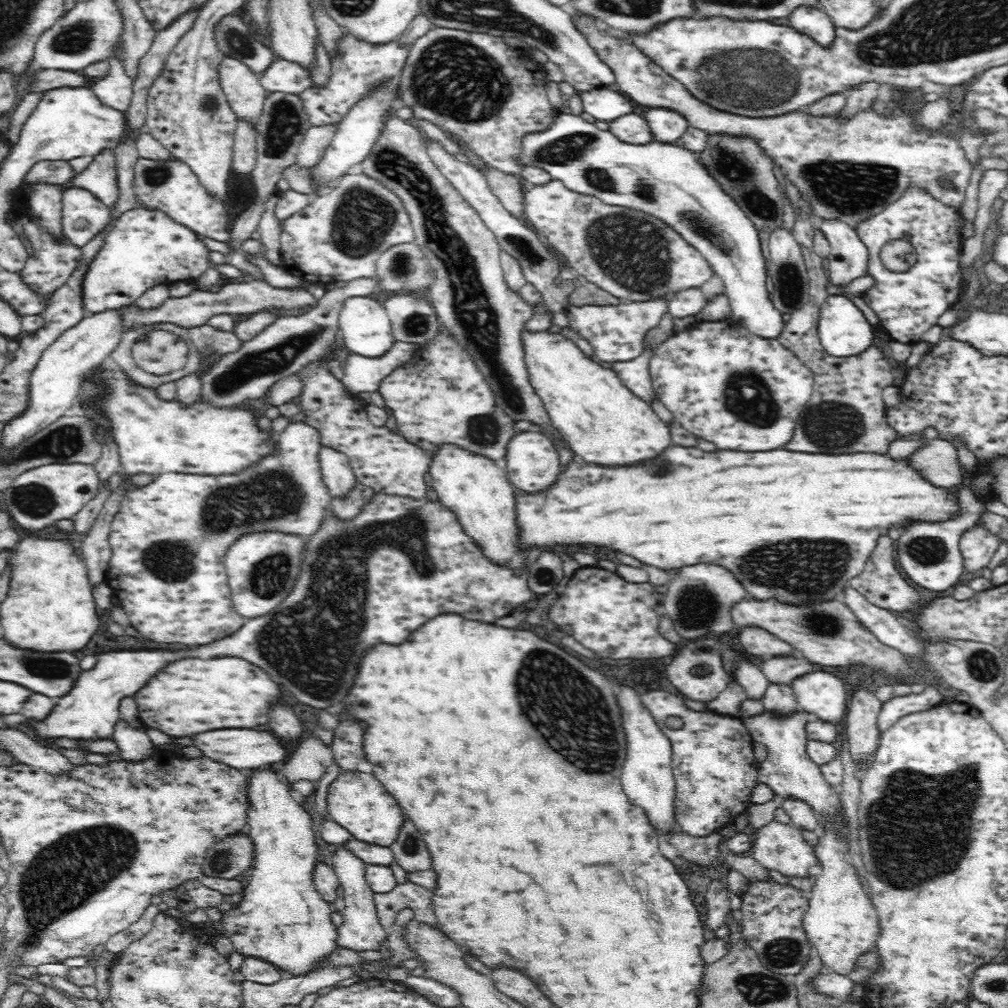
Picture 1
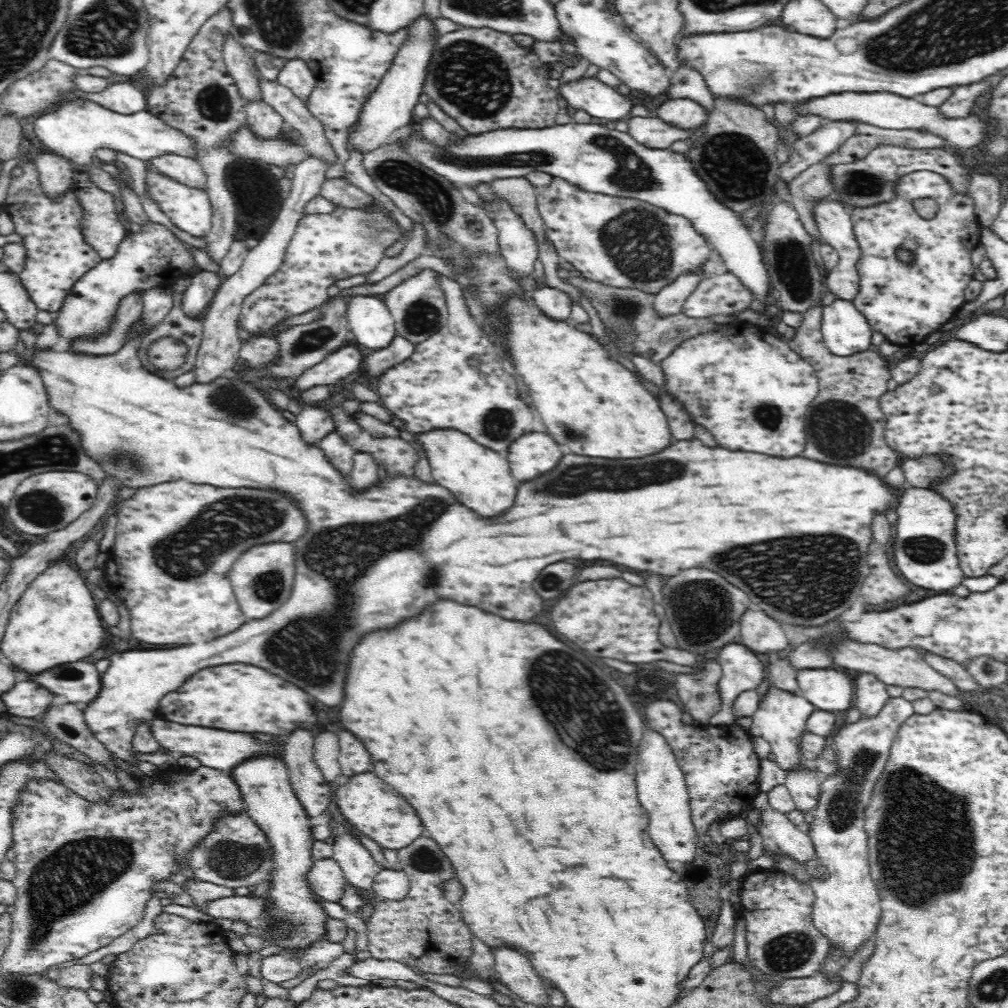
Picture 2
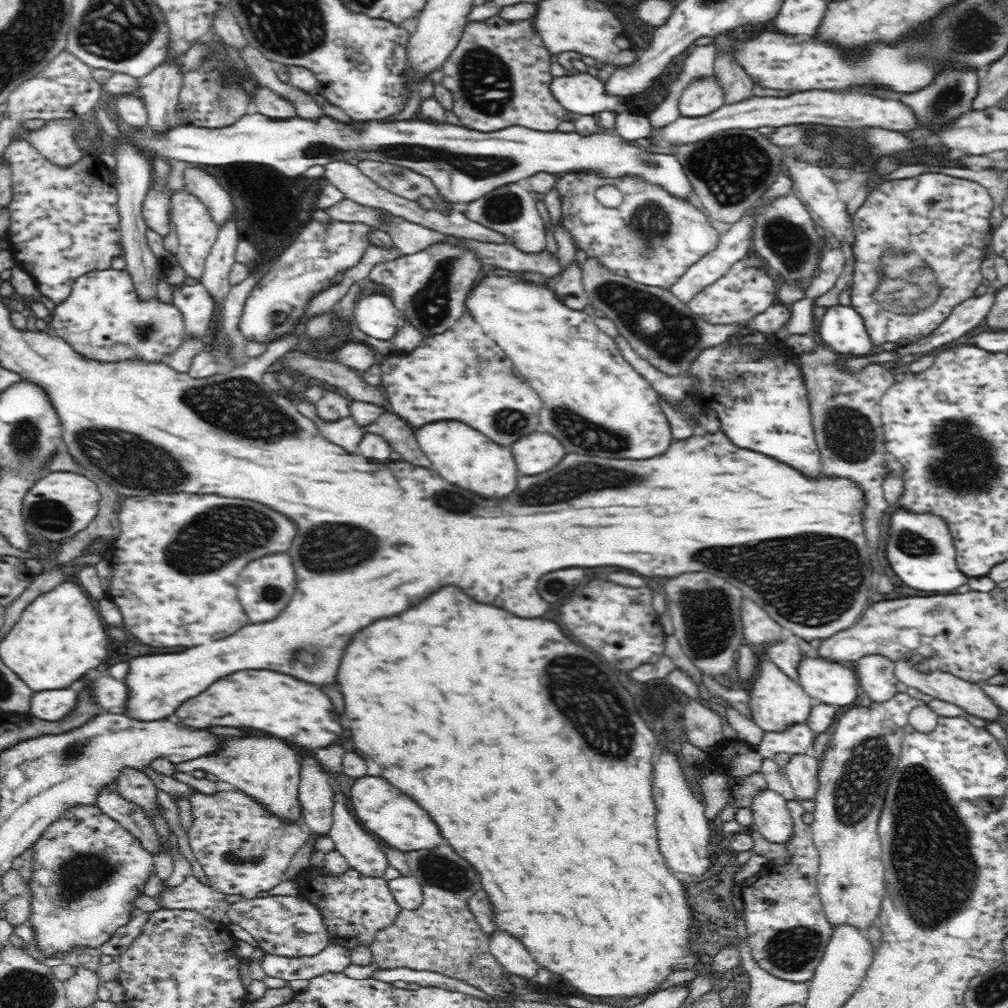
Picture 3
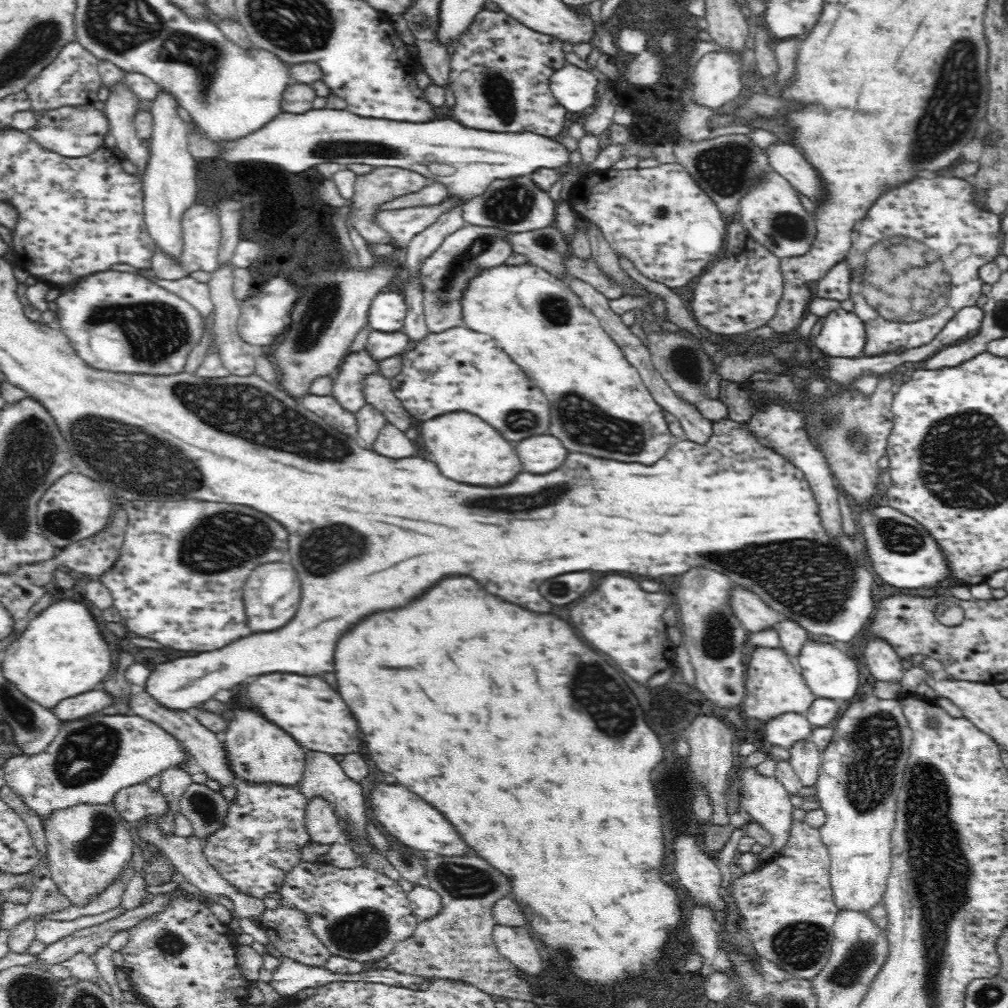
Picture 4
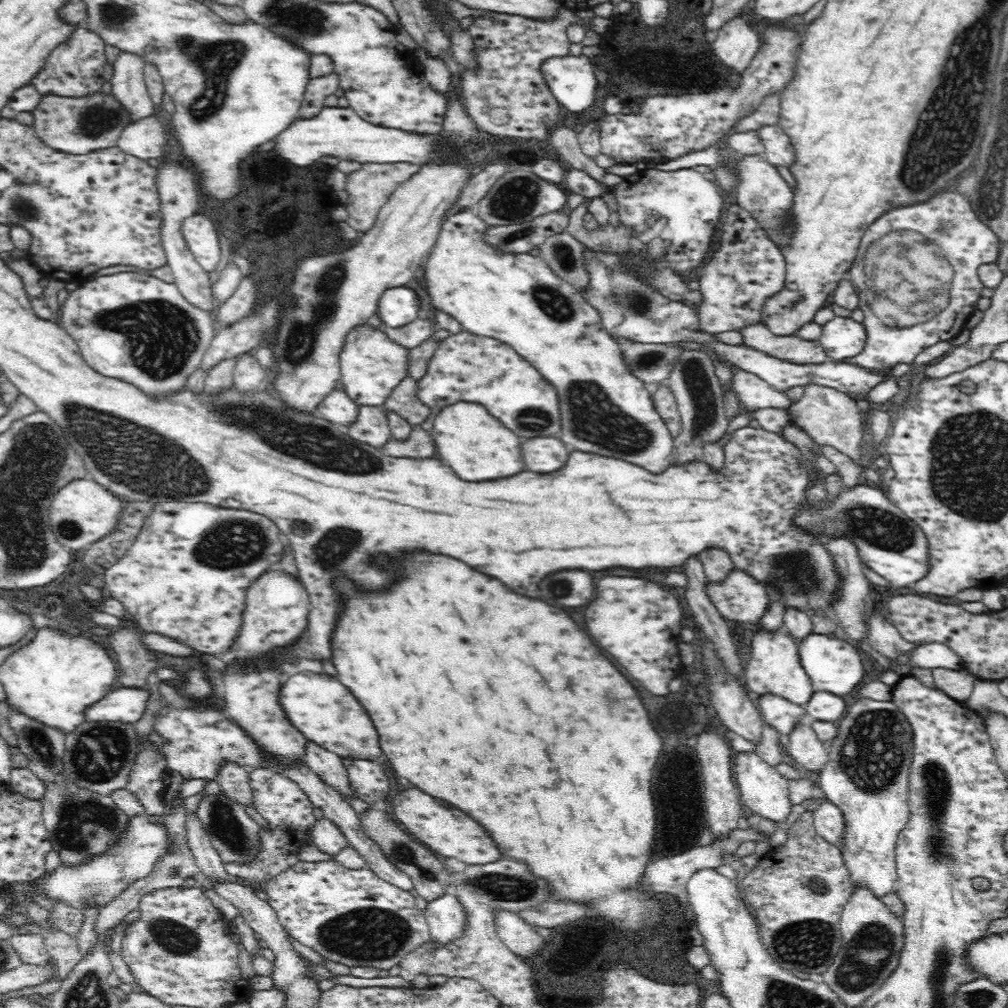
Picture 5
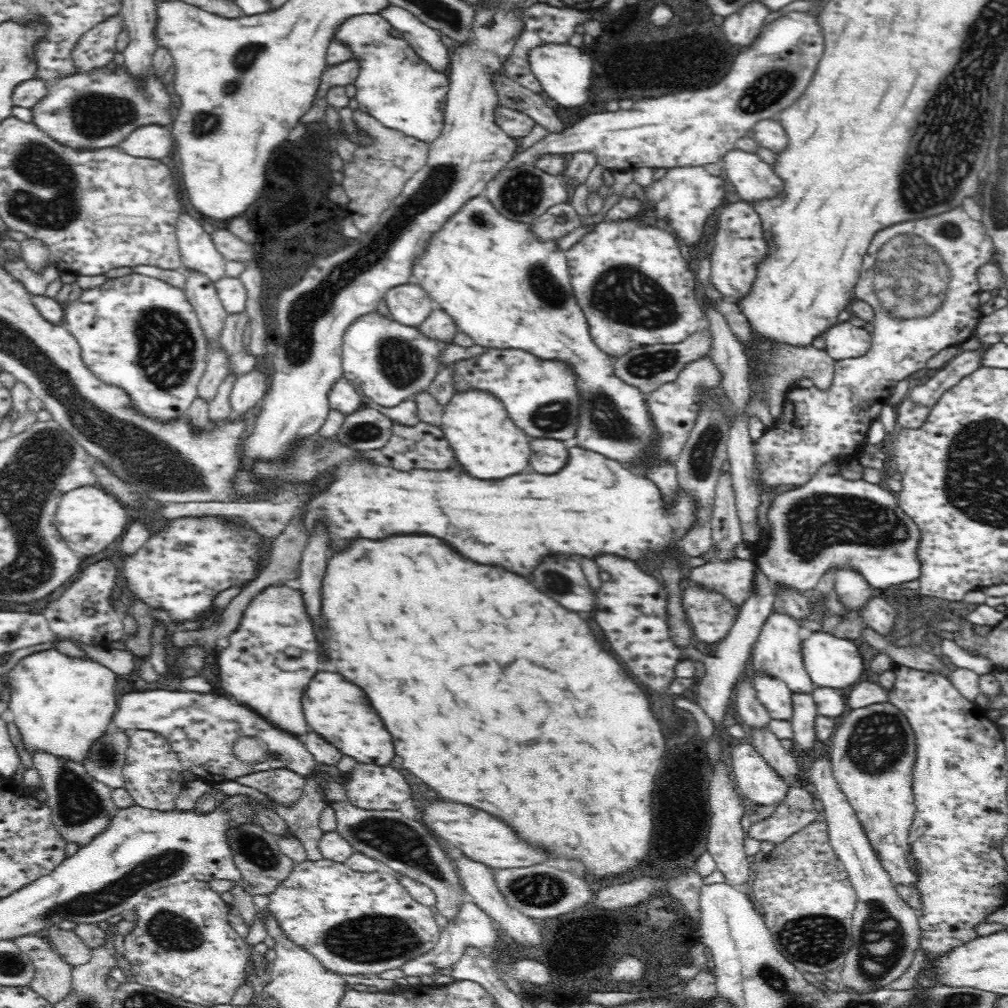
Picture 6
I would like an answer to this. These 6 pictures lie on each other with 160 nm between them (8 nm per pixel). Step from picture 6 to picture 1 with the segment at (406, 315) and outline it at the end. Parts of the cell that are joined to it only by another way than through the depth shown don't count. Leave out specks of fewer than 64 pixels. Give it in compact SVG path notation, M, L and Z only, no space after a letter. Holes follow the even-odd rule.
M354 296L344 302L344 308L339 315L339 328L342 330L346 348L354 355L367 356L369 359L376 359L386 354L395 341L386 309L380 302L366 296Z

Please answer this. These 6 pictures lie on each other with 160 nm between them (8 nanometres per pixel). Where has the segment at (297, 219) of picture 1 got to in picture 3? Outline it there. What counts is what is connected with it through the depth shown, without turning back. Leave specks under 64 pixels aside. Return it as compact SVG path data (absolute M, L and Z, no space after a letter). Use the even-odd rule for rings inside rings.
M312 220L300 232L296 242L280 256L280 260L277 258L276 264L269 266L269 270L252 288L238 322L238 330L244 338L268 344L286 336L294 322L303 316L312 298L318 292L326 291L338 272L348 271L360 263L367 249L372 246L372 231L376 229L360 222L334 222L330 228L326 228Z

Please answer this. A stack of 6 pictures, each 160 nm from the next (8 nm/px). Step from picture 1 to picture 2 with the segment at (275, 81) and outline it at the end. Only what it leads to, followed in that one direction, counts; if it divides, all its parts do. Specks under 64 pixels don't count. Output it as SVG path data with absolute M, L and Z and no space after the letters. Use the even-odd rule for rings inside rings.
M302 59L285 61L285 65L281 68L277 81L282 86L289 88L304 102L308 101L311 92L319 87L318 80L314 76L311 67Z

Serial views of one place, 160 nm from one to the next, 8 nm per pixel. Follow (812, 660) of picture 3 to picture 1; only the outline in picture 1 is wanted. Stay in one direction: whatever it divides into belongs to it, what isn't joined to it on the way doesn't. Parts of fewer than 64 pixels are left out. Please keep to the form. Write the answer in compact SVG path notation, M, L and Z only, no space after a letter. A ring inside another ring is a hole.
M811 672L791 682L798 708L816 714L825 723L841 724L846 716L846 684L830 672Z

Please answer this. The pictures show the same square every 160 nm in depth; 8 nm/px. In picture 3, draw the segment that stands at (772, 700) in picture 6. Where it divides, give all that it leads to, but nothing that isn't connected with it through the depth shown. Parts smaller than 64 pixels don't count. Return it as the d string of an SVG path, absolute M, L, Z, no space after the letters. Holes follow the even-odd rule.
M797 723L786 731L765 732L759 743L758 753L765 759L772 759L776 754L805 754L814 743L814 733L805 723Z

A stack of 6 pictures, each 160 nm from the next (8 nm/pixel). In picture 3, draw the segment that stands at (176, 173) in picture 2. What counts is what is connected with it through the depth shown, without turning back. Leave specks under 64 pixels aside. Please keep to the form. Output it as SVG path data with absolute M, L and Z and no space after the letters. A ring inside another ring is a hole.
M191 165L182 172L182 175L186 180L186 190L207 206L212 220L219 228L224 228L228 221L234 219L235 208L230 194L210 174Z

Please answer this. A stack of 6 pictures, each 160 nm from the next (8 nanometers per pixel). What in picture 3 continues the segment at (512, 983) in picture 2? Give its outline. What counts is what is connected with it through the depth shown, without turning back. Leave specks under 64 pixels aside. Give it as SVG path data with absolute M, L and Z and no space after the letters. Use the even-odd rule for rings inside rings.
M494 931L489 936L489 949L508 973L524 979L532 979L538 974L536 959L529 954L528 948L524 948L524 944L520 944L520 940L508 936L508 932Z

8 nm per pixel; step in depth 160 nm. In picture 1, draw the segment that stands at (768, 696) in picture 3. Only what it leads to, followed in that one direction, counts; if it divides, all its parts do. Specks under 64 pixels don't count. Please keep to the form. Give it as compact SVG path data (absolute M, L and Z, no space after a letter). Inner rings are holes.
M770 711L756 716L744 717L744 725L754 742L760 743L768 750L766 760L759 763L757 781L772 788L774 797L766 804L751 804L746 813L748 824L756 830L775 820L775 812L781 808L785 798L803 800L818 812L824 820L834 820L834 814L840 810L840 798L832 786L826 782L820 767L807 754L808 736L806 726L809 713L805 711L790 714L778 714Z

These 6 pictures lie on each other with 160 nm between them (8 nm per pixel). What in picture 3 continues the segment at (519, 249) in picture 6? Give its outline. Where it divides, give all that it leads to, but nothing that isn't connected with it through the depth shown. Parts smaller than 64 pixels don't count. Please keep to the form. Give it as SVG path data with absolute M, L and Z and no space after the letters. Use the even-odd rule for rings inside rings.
M490 274L472 287L465 299L465 309L542 398L540 420L544 432L556 436L564 444L566 452L618 460L648 460L664 454L673 443L671 426L652 385L624 360L614 338L594 323L595 316L564 305L552 283L535 282L525 278L524 274Z

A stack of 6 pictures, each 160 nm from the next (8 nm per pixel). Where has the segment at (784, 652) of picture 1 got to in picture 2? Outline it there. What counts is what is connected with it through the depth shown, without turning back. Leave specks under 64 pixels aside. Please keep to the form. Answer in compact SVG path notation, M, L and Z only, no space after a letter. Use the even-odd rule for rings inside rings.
M747 610L740 618L738 642L754 652L783 652L788 646L784 628L764 612Z

